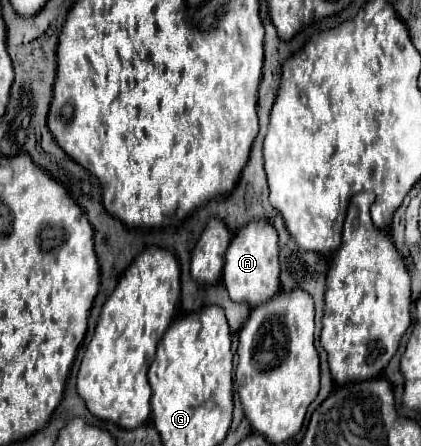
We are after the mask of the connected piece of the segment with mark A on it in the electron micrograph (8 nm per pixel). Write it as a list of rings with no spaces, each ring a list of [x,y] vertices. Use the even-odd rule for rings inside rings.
[[[254,220],[242,226],[232,238],[222,272],[224,286],[234,302],[258,306],[270,300],[280,290],[280,264],[278,264],[278,234],[268,220]]]

